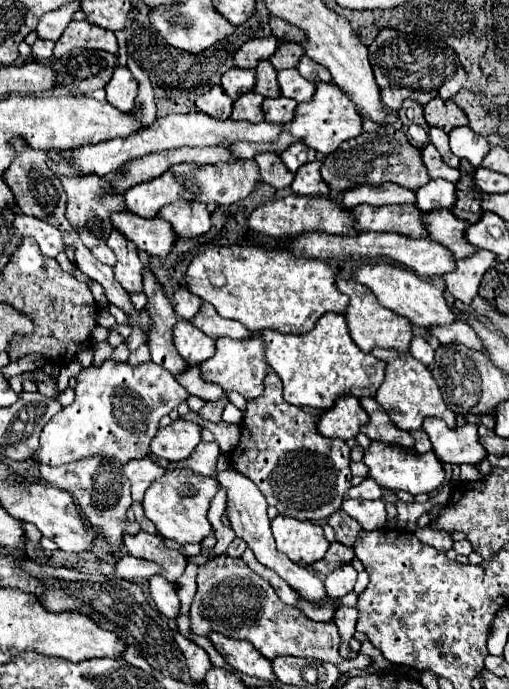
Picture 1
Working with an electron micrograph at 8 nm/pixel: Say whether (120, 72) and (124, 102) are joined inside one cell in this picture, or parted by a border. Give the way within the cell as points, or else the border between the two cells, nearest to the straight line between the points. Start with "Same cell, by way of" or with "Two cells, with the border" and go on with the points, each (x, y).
Same cell, by way of (123, 87)

